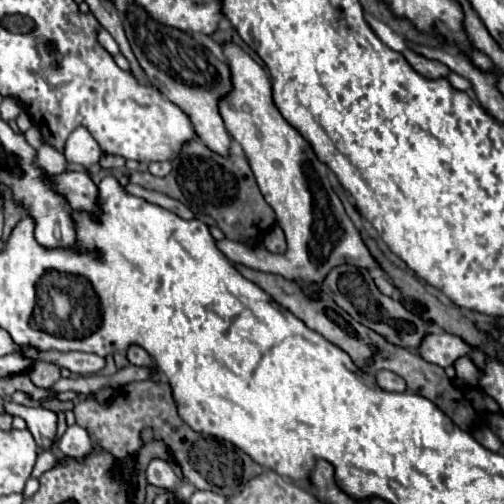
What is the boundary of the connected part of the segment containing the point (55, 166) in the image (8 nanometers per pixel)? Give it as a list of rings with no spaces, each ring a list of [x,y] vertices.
[[[46,142],[36,150],[34,164],[40,170],[44,170],[46,174],[58,174],[58,172],[66,170],[66,158],[54,146],[50,146]]]

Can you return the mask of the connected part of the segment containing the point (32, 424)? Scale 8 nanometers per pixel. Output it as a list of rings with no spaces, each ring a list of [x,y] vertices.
[[[10,400],[4,402],[4,410],[8,414],[14,414],[14,416],[20,416],[26,420],[28,430],[32,432],[38,448],[42,448],[42,450],[54,448],[54,444],[56,444],[56,414],[54,412],[50,412],[42,406],[28,408],[22,404],[12,404]]]

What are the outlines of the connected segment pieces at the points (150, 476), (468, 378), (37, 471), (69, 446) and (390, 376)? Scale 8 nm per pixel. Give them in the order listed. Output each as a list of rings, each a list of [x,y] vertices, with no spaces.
[[[152,458],[146,468],[146,484],[160,488],[174,488],[178,484],[178,478],[166,460]]]
[[[460,358],[460,360],[454,364],[454,368],[456,368],[456,374],[458,374],[460,380],[464,380],[464,382],[470,384],[470,386],[478,386],[478,382],[480,382],[478,368],[472,366],[472,360],[470,360],[470,358]]]
[[[40,452],[40,454],[38,454],[38,460],[36,460],[36,464],[34,464],[32,476],[34,476],[34,478],[42,476],[42,472],[50,470],[56,462],[58,462],[58,458],[56,458],[52,452]]]
[[[74,424],[74,426],[68,426],[64,436],[58,440],[58,448],[66,456],[82,458],[84,454],[88,454],[92,450],[92,438],[90,438],[90,434],[82,426]]]
[[[390,370],[376,372],[376,380],[378,380],[378,386],[388,390],[388,392],[406,392],[406,382]]]

